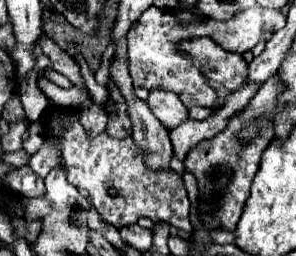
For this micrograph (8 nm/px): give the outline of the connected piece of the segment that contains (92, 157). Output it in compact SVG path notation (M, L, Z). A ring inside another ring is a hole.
M72 111L72 125L64 133L60 147L54 147L48 139L40 147L38 153L30 157L32 171L40 175L42 179L48 175L48 171L56 165L66 167L67 179L76 187L84 187L90 195L92 205L98 209L104 221L112 223L114 227L124 227L136 223L140 217L150 217L154 223L168 221L176 229L182 229L186 233L192 231L192 223L188 219L190 201L186 199L184 181L170 169L170 171L150 171L142 163L142 155L138 147L132 143L132 139L112 139L106 133L100 133L98 137L88 139L84 133L84 127L78 123L76 111ZM110 187L118 189L118 195L110 195Z

